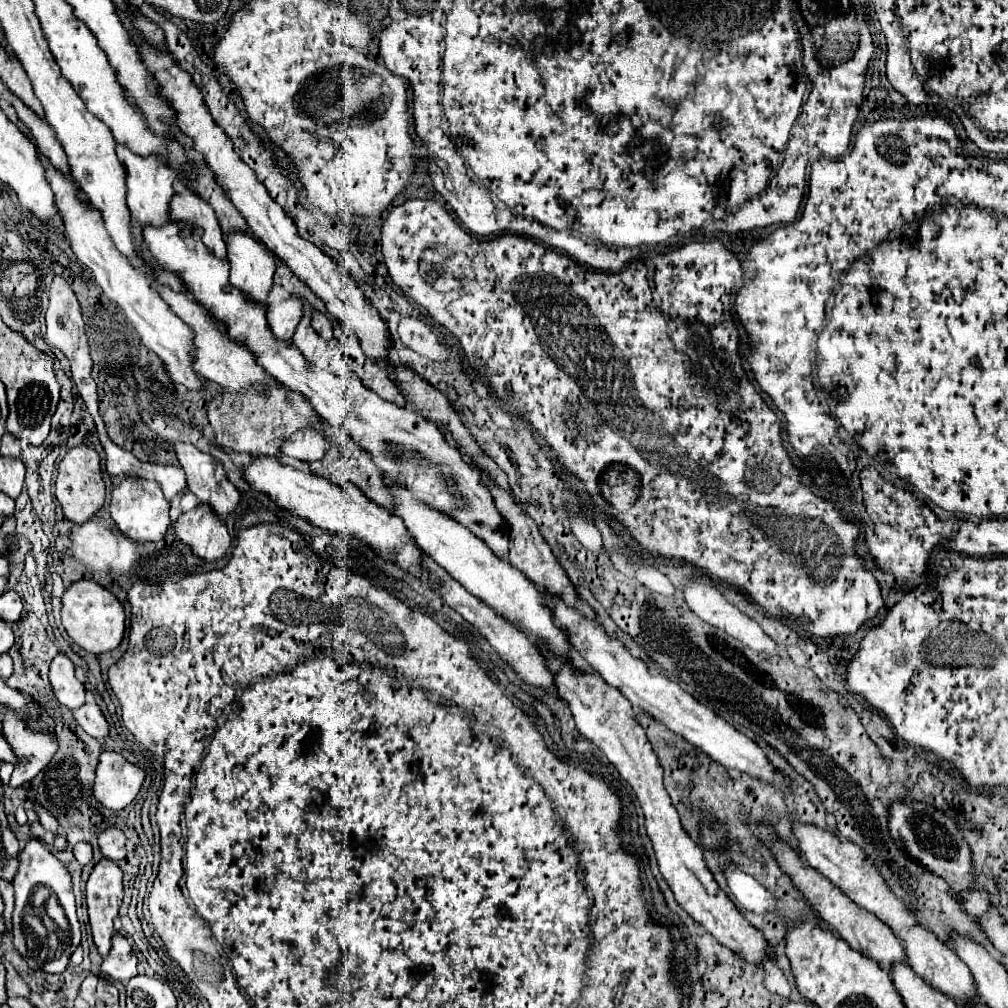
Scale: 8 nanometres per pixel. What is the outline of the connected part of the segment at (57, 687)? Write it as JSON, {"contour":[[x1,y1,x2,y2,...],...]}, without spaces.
{"contour":[[57,655,49,665,49,683,57,701,67,709,77,709,85,703,85,687,75,677,75,667,67,655]]}

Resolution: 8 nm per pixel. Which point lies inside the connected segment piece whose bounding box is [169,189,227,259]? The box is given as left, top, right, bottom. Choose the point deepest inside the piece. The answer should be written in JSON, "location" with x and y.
{"location":[187,206]}

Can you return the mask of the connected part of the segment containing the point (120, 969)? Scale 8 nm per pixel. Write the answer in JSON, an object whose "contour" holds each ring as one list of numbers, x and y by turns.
{"contour":[[121,933,113,935,113,947,103,959,101,971,121,983,127,983,137,975,137,955,133,953,131,943]]}

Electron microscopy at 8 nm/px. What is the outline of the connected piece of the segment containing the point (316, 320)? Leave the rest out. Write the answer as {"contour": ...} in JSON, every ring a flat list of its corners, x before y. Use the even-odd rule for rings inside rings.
{"contour":[[315,311,313,313,313,317,311,317,311,327,325,339,325,341,329,341,331,337,333,337,333,329,331,329,331,321,323,315,323,313,319,313,319,311]]}

